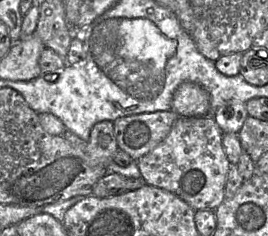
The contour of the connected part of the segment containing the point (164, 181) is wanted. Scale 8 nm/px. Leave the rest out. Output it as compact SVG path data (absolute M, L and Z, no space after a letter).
M213 116L179 117L167 137L136 162L146 184L172 192L194 210L213 210L225 199L227 175L232 165L223 146L223 131Z

